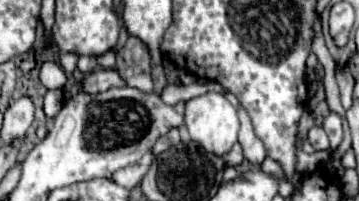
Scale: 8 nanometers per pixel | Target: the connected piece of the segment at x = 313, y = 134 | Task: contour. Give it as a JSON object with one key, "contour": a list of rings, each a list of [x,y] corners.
{"contour":[[[320,126],[310,128],[310,132],[308,132],[308,140],[310,140],[310,144],[314,146],[314,150],[330,150],[328,136],[326,136],[324,128],[320,128]]]}

